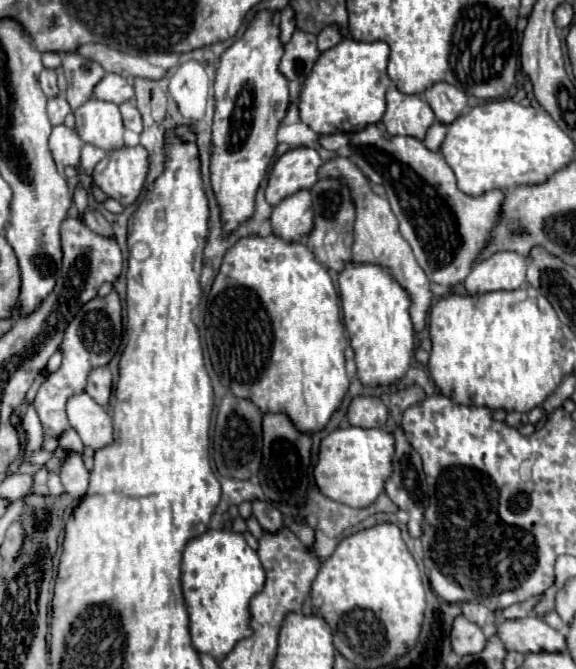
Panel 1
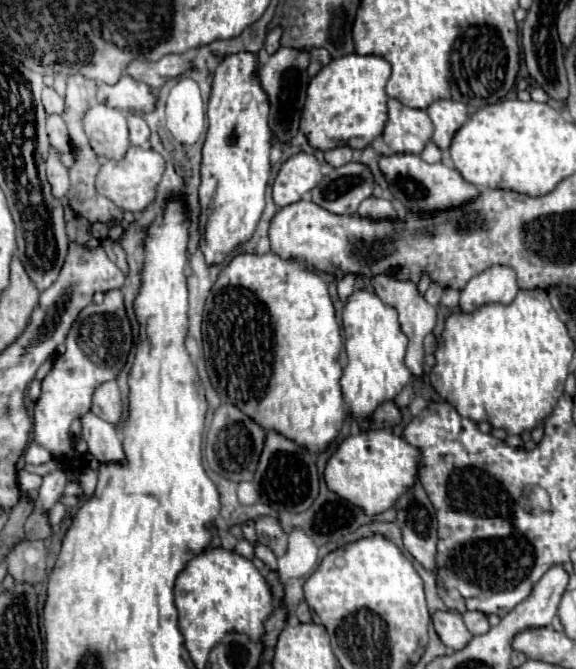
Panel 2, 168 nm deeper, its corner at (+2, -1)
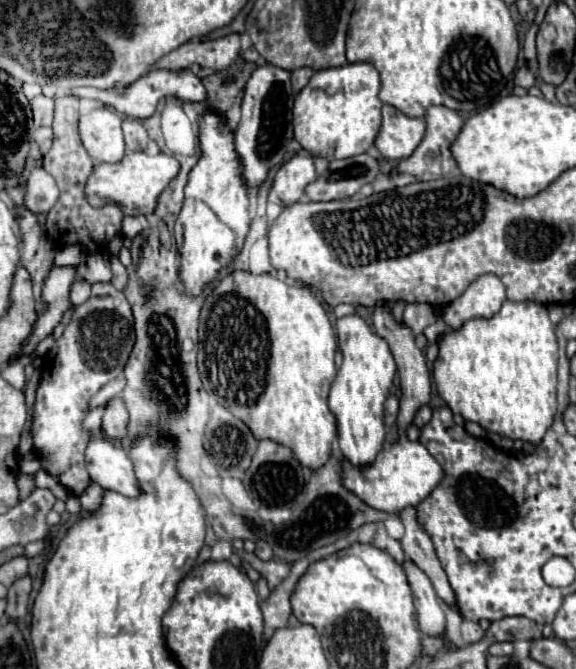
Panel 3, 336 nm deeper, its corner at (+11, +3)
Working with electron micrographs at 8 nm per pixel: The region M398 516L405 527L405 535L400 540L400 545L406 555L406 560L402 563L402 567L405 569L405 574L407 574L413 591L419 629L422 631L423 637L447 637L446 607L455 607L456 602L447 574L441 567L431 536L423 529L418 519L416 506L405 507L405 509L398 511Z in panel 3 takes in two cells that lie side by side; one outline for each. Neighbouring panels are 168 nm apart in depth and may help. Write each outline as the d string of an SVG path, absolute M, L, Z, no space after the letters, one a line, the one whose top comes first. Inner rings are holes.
M416 506L405 507L398 511L399 519L404 525L401 547L405 552L406 560L421 569L435 588L437 596L445 607L455 607L456 597L449 584L447 574L443 571L437 557L431 536L423 529Z
M405 560L402 567L413 591L417 623L423 637L447 637L446 607L437 596L431 580L412 561Z

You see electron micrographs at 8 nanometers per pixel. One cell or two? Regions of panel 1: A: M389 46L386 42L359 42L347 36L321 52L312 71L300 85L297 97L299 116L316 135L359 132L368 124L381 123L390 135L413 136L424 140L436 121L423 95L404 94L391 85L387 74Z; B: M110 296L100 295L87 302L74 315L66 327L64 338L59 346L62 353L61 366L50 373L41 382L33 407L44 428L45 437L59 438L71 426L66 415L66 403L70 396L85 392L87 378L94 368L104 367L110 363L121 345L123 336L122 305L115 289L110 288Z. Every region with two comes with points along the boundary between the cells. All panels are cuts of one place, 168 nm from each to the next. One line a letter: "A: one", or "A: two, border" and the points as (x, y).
A: two, border (392, 86), (384, 94), (385, 109), (380, 120), (381, 122)
B: one

